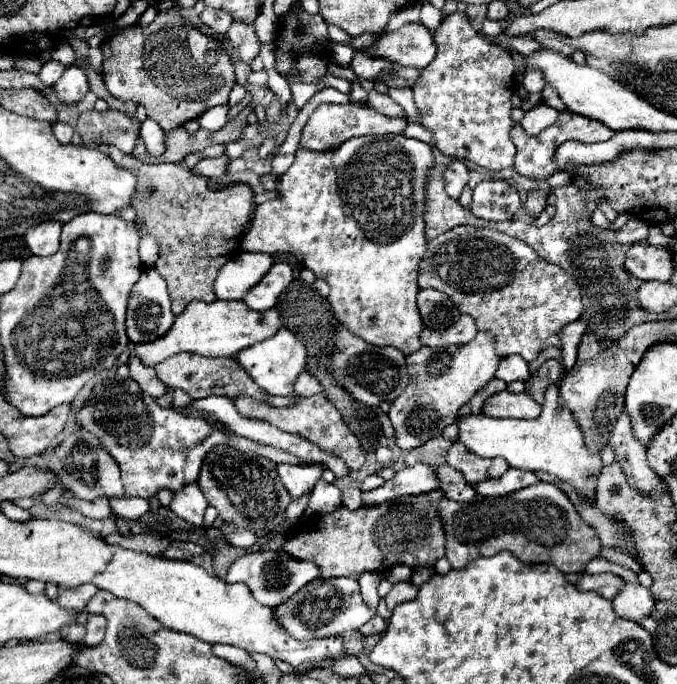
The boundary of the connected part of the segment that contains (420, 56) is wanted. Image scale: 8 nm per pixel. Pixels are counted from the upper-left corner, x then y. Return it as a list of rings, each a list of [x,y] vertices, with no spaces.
[[[409,23],[395,33],[381,35],[373,45],[365,47],[365,53],[423,69],[435,59],[437,45],[423,23]]]

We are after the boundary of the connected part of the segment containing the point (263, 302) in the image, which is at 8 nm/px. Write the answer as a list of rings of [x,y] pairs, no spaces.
[[[273,265],[271,271],[261,279],[253,291],[243,299],[247,307],[255,311],[267,311],[277,303],[277,297],[283,293],[283,289],[293,281],[293,269],[289,265]]]

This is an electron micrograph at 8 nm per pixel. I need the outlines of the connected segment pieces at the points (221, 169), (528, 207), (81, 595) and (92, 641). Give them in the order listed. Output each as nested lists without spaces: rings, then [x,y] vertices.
[[[215,157],[215,159],[201,159],[195,167],[191,167],[193,175],[201,175],[207,179],[217,179],[221,175],[225,175],[225,167],[229,163],[229,157]]]
[[[531,191],[527,201],[525,201],[525,211],[531,217],[537,217],[543,209],[545,209],[545,195],[543,195],[543,191]]]
[[[85,585],[85,587],[77,587],[77,591],[61,591],[59,589],[59,605],[69,609],[69,611],[85,611],[87,603],[91,601],[91,597],[97,593],[97,587],[93,585]]]
[[[89,615],[89,621],[87,621],[87,625],[85,625],[85,629],[87,629],[85,645],[97,647],[97,645],[103,641],[105,627],[107,627],[107,621],[105,621],[103,615]]]

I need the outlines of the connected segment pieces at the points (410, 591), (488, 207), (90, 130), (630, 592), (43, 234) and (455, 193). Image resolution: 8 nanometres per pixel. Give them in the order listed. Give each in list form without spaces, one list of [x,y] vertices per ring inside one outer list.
[[[411,581],[395,583],[393,589],[389,591],[389,595],[385,597],[385,599],[387,599],[387,607],[389,607],[389,609],[395,609],[395,605],[399,605],[399,603],[405,603],[405,601],[415,599],[417,593],[419,593],[419,587],[413,585]]]
[[[505,179],[499,181],[481,181],[473,189],[473,203],[471,211],[475,217],[487,221],[507,221],[523,205],[521,195],[515,187],[509,187]]]
[[[83,111],[77,121],[77,131],[85,145],[115,145],[123,153],[131,153],[139,135],[139,123],[121,111]]]
[[[625,583],[621,595],[617,595],[617,599],[613,601],[613,607],[615,607],[615,613],[619,617],[639,623],[641,619],[651,615],[655,603],[653,603],[651,591],[645,589],[643,585],[639,585],[639,583],[637,585]]]
[[[45,221],[37,227],[31,227],[25,233],[25,243],[33,255],[49,257],[59,249],[59,235],[61,235],[61,223]]]
[[[451,159],[447,169],[443,171],[443,181],[445,181],[445,191],[449,193],[449,197],[459,199],[463,187],[469,181],[469,169],[461,159]]]

